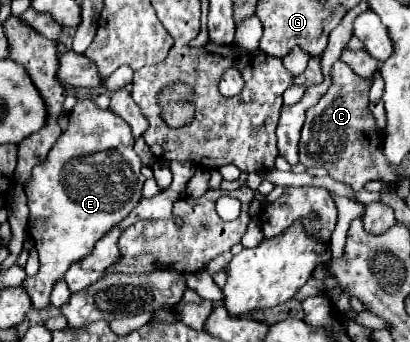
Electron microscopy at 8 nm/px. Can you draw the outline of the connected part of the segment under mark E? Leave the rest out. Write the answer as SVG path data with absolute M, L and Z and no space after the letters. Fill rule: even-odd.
M78 99L76 107L70 111L68 129L54 143L54 147L48 153L48 159L40 167L34 167L28 187L24 187L30 207L28 235L32 237L38 249L40 269L34 277L26 278L22 287L28 291L38 311L46 311L52 305L50 293L56 281L64 277L68 267L90 255L96 241L100 241L138 205L138 201L142 199L140 193L144 185L144 175L140 173L140 167L142 163L134 151L134 137L128 123L114 115L112 109L98 107L92 99Z

